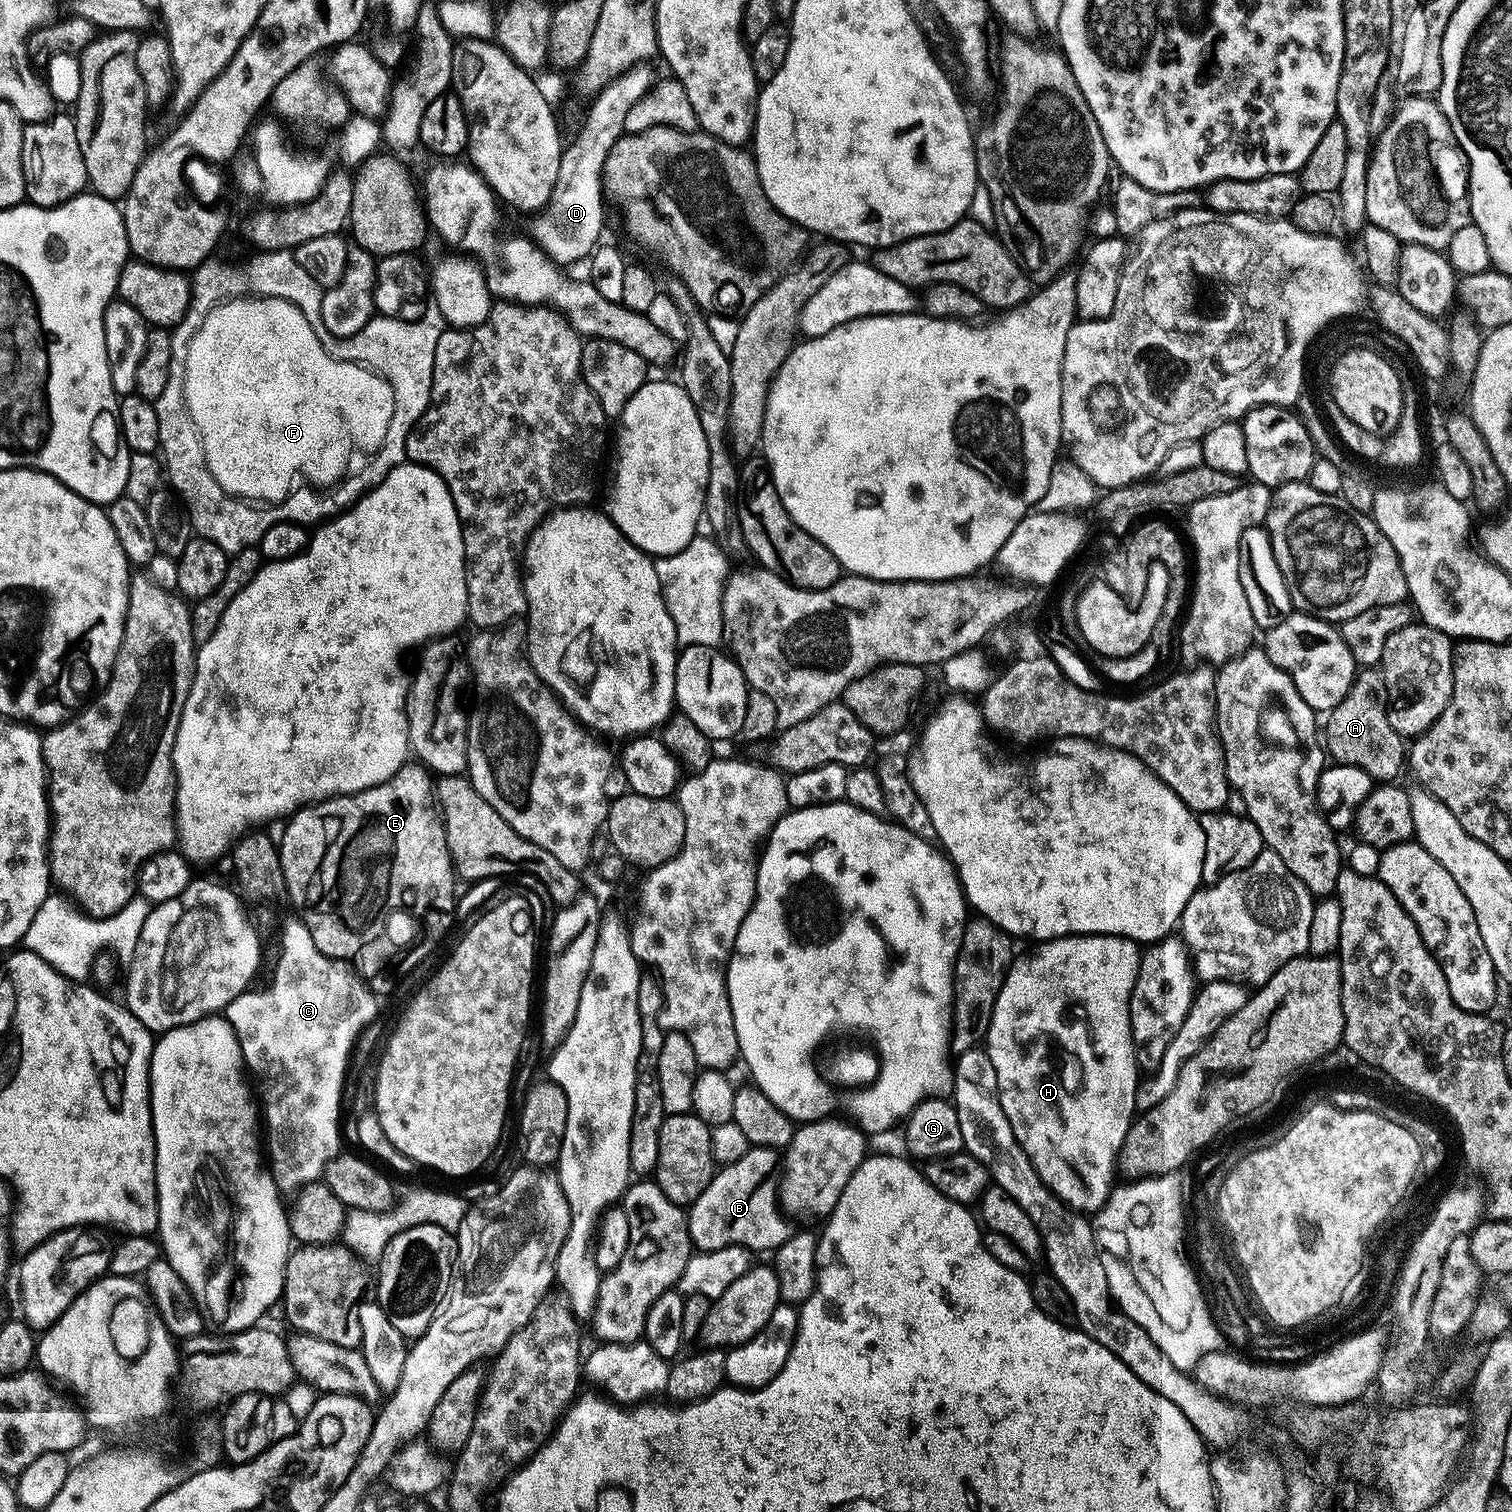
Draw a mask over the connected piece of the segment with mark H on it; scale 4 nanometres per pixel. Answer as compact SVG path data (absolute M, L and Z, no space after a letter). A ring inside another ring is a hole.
M1058 936L1055 940L1037 943L1033 948L1036 949L1029 956L1017 955L1008 968L1006 982L1002 982L1002 990L998 990L998 998L994 1002L994 1014L990 1018L990 1030L986 1037L986 1051L998 1074L1002 1114L1006 1114L1010 1130L1014 1130L1014 1138L1018 1138L1022 1150L1026 1150L1037 1174L1049 1190L1061 1200L1088 1200L1087 1211L1095 1214L1108 1200L1108 1194L1114 1187L1112 1172L1114 1176L1124 1139L1132 1129L1134 1113L1137 1111L1137 1049L1132 1038L1129 1004L1135 980L1139 976L1142 948L1137 941L1125 936Z

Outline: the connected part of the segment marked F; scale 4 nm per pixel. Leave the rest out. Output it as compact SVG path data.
M273 296L229 298L208 311L202 326L194 334L192 341L188 343L188 353L184 359L184 397L190 418L200 435L206 466L210 470L210 474L214 474L214 478L218 482L218 486L222 486L222 490L249 502L285 500L297 483L297 481L295 482L296 475L305 476L308 479L305 481L312 486L339 484L349 471L348 463L352 460L352 452L374 454L380 449L386 438L386 426L390 423L395 406L394 390L383 377L362 364L339 361L338 358L332 356L323 348L323 344L318 335L314 334L314 330L310 330L310 322L306 322L306 314L302 314L302 310L298 310L298 306Z

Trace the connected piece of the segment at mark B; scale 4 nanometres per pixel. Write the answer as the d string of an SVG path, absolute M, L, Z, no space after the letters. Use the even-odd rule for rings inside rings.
M749 1147L738 1162L723 1165L710 1186L687 1209L688 1229L699 1251L713 1252L726 1246L742 1246L753 1253L771 1253L790 1235L789 1221L778 1203L778 1173L782 1156L775 1148Z

